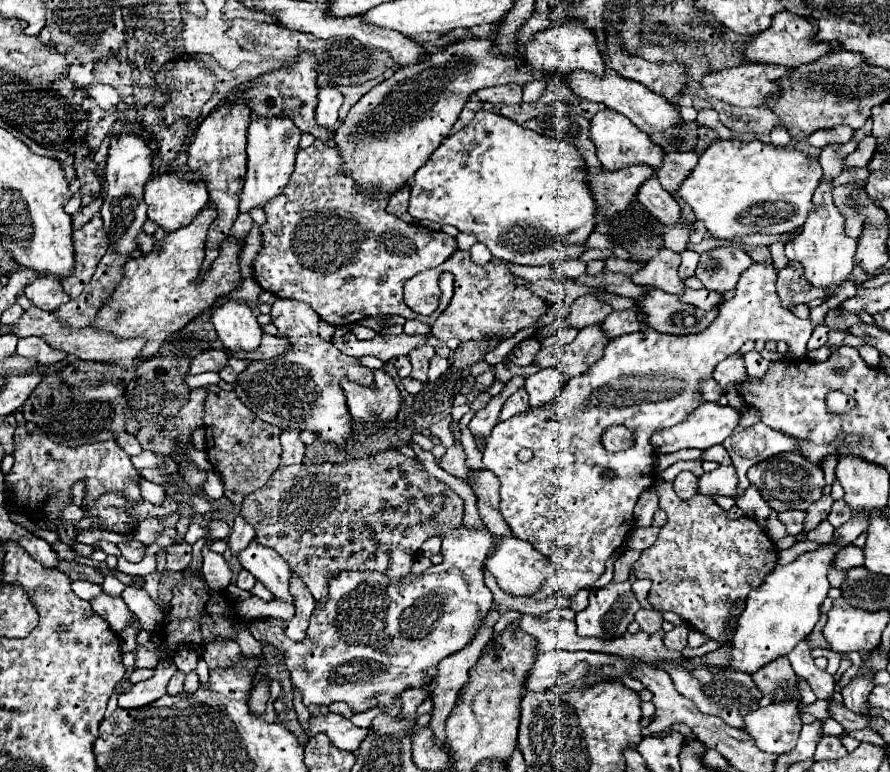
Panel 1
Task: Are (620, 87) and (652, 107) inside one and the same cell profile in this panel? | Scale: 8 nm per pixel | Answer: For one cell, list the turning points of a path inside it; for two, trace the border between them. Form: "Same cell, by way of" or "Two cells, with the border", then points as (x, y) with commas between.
Same cell, by way of (636, 94)

